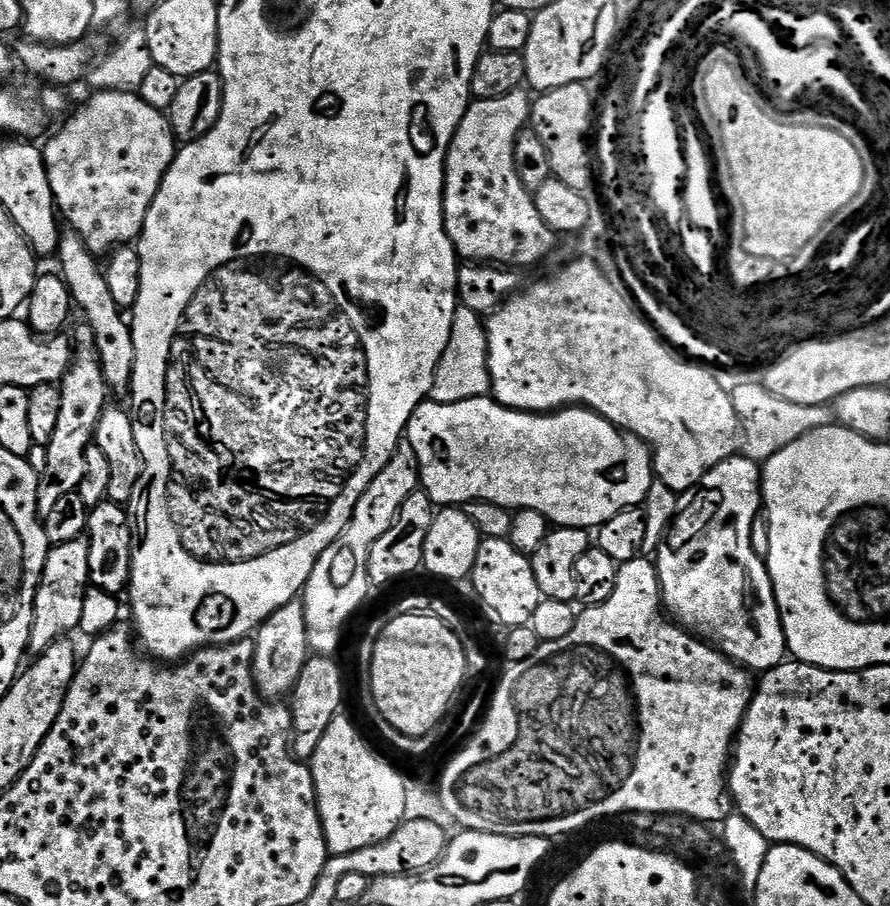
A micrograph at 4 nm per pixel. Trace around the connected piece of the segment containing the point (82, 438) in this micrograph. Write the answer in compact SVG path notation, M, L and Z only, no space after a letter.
M80 322L76 328L72 362L58 387L62 394L62 410L58 414L58 427L54 430L54 438L50 438L47 445L46 468L40 476L38 490L38 514L42 518L48 517L50 510L54 510L58 498L79 489L81 481L84 480L86 453L89 451L87 448L93 443L98 418L109 403L110 389L104 379L94 334L86 322Z

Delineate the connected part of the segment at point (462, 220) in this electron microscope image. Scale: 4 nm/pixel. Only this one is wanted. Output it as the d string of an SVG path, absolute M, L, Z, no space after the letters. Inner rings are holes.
M518 87L502 98L473 99L448 147L444 163L444 229L457 257L521 270L552 252L557 233L542 222L536 197L522 186L514 164L518 134L529 127L533 97Z

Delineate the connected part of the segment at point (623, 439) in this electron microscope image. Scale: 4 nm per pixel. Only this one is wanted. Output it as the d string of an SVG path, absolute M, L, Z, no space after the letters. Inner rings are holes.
M491 395L470 398L466 402L450 402L439 404L431 398L418 405L408 423L406 433L407 447L412 449L416 457L416 466L420 474L419 487L432 499L436 506L463 506L471 500L485 500L494 502L498 506L509 510L538 510L548 520L549 525L557 528L586 528L599 530L603 524L610 522L614 514L627 508L639 508L648 499L648 492L654 483L654 469L652 467L652 449L638 437L625 434L619 428L599 416L597 412L590 412L587 408L573 406L562 408L554 412L516 412L498 403Z

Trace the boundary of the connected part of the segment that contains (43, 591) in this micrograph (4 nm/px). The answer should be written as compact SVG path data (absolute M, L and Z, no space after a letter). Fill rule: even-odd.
M87 539L71 540L55 545L46 558L44 573L36 591L34 602L34 622L28 643L28 652L45 652L55 640L67 637L68 632L76 632L82 618L82 602L90 581L90 546Z

